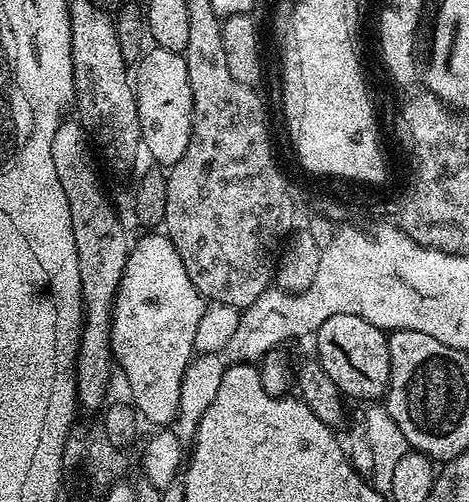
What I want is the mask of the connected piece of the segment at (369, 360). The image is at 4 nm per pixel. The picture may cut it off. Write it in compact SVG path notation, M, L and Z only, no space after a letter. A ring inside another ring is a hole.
M341 314L324 320L322 327L316 331L317 338L316 361L324 368L324 372L328 372L336 388L340 388L347 399L359 398L362 404L374 404L385 399L392 385L392 347L383 331L360 316Z

